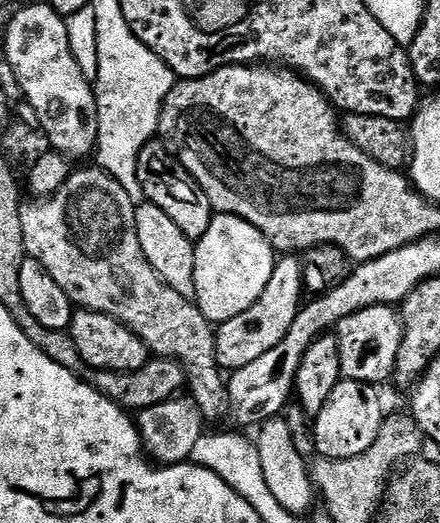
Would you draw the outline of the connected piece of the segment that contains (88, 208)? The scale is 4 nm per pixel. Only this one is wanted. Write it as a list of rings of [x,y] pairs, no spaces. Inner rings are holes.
[[[75,169],[53,198],[30,200],[23,205],[20,224],[24,224],[26,253],[48,268],[48,276],[52,276],[52,280],[56,280],[56,284],[68,292],[75,307],[112,316],[136,332],[151,355],[179,362],[186,371],[189,397],[201,410],[203,419],[210,420],[221,410],[223,413],[228,406],[228,386],[214,355],[215,327],[199,312],[191,299],[180,296],[180,292],[172,292],[172,288],[168,288],[168,284],[156,276],[156,268],[148,264],[144,248],[140,248],[140,236],[136,236],[135,199],[124,192],[124,188],[120,188],[117,180],[105,170],[93,169]]]

